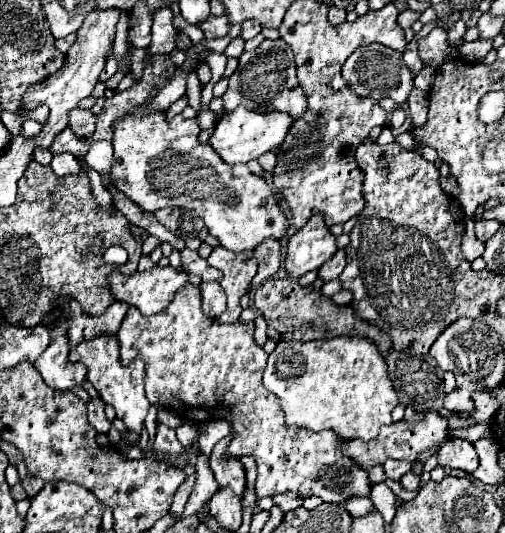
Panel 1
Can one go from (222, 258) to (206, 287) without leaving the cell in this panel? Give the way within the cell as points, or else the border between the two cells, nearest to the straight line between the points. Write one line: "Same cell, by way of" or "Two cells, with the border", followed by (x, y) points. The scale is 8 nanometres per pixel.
Two cells, with the border (216, 319), (226, 310), (226, 294), (225, 291), (221, 288), (220, 282)

